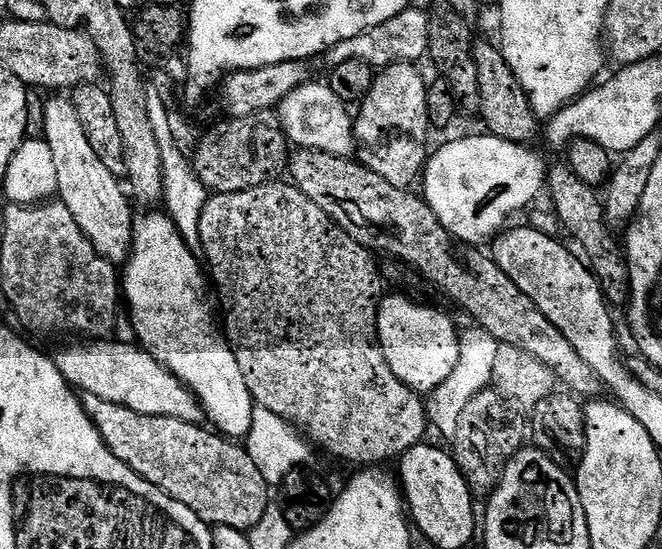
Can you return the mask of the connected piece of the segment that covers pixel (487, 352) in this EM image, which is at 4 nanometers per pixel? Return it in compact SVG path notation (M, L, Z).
M473 328L467 335L461 337L459 358L454 372L449 379L442 382L428 397L426 403L426 438L427 441L435 447L447 446L453 443L456 434L456 425L458 419L470 402L472 394L476 390L482 390L492 379L494 361L498 354L499 339L489 335L481 328Z

